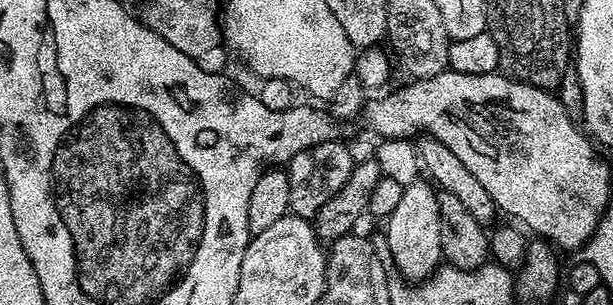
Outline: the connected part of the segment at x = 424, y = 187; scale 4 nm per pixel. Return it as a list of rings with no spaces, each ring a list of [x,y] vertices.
[[[425,180],[425,182],[408,182],[405,185],[404,191],[402,192],[402,200],[398,200],[397,206],[394,208],[394,212],[390,217],[386,220],[386,226],[388,226],[388,254],[387,257],[390,259],[392,257],[392,262],[396,265],[396,270],[401,279],[407,280],[409,283],[415,284],[418,282],[424,281],[425,278],[429,278],[434,271],[436,271],[436,267],[441,265],[442,255],[440,252],[440,217],[438,216],[438,200],[436,199],[437,191],[434,189],[433,183],[431,181]]]

